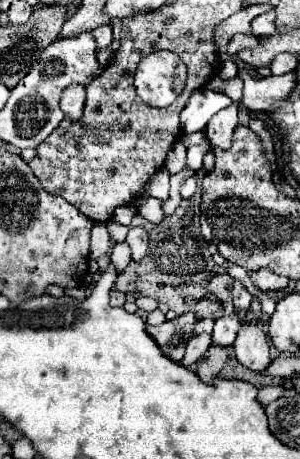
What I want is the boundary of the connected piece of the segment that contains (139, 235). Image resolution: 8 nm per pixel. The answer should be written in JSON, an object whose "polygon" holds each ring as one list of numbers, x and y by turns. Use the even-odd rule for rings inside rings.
{"polygon":[[131,227,129,229,129,235,127,235,127,243,133,251,133,259,139,261,147,255,149,251,149,237,147,237,147,231,145,227]]}

